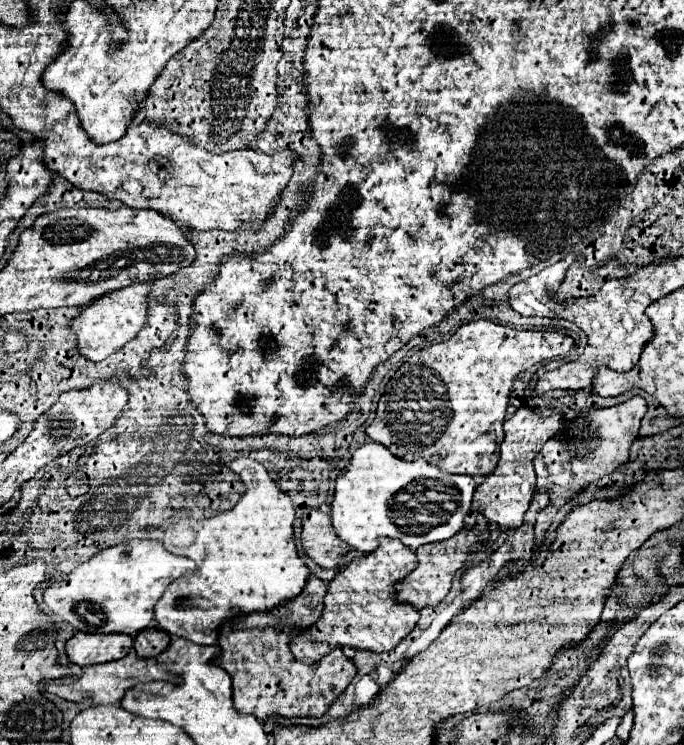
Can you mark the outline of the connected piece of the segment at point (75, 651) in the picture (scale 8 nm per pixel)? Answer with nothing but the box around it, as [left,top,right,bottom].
[67,632,133,666]

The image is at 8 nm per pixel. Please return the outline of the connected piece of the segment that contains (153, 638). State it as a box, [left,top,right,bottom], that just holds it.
[135,628,169,658]

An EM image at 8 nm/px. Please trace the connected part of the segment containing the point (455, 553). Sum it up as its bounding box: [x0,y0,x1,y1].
[399,526,489,608]

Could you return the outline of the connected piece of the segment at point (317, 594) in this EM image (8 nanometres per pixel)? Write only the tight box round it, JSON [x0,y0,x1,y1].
[219,578,357,722]

